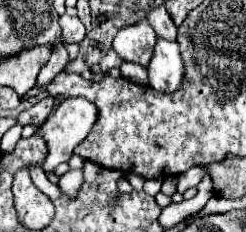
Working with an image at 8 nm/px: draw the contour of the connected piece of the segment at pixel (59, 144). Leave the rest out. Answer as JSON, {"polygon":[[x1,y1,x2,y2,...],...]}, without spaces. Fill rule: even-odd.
{"polygon":[[69,97,53,115,49,115,37,131,49,147,49,155,43,165,45,173,53,173,59,163,71,159,73,149,87,137,95,121,97,107,85,97]]}

